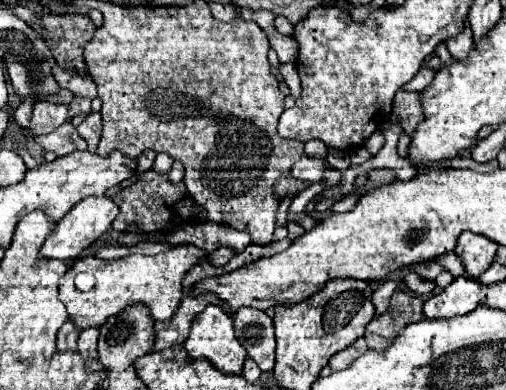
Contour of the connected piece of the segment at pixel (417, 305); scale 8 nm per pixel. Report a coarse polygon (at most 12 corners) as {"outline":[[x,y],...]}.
{"outline":[[396,290],[384,316],[368,324],[368,332],[392,338],[410,322],[424,318],[414,294]]}

